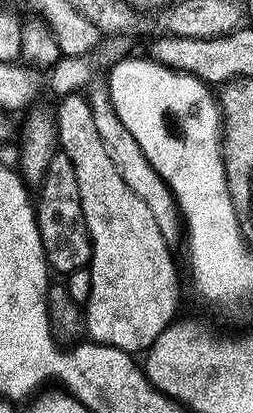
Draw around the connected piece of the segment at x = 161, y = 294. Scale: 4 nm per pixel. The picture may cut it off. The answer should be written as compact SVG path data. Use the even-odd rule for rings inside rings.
M74 92L64 95L56 103L57 141L60 153L71 156L71 164L75 164L75 176L79 180L79 200L83 208L83 216L87 224L89 238L93 242L93 260L87 269L91 272L91 296L85 311L85 329L88 337L105 346L114 346L130 352L148 351L149 345L167 328L170 322L178 317L177 301L181 298L181 282L177 279L177 266L173 263L170 243L165 241L163 232L159 232L159 224L155 224L155 216L127 184L123 184L123 176L115 172L115 164L111 164L111 156L107 156L107 148L103 148L103 140L99 140L99 132L95 128L95 116L89 107L89 99L84 93Z

